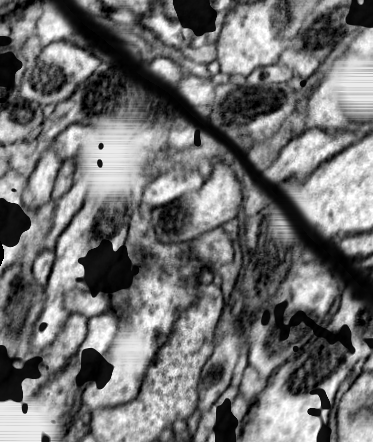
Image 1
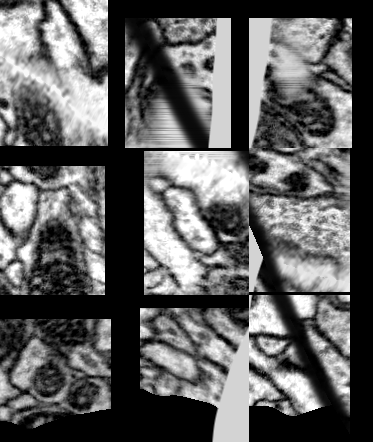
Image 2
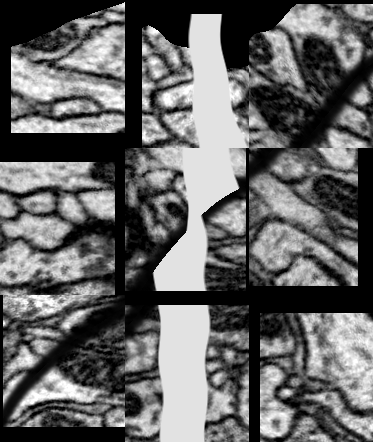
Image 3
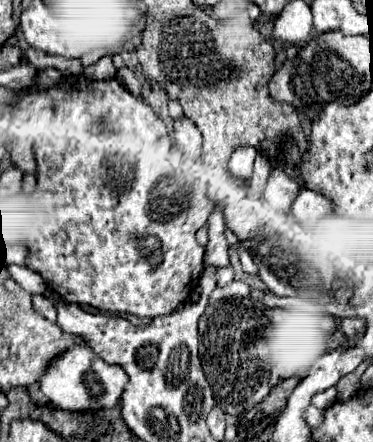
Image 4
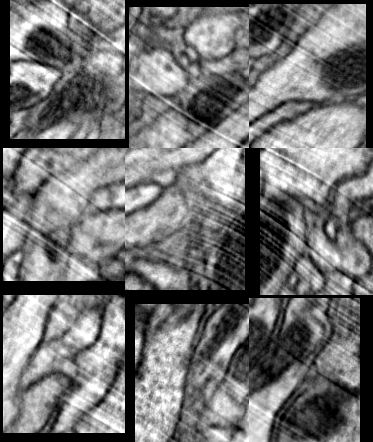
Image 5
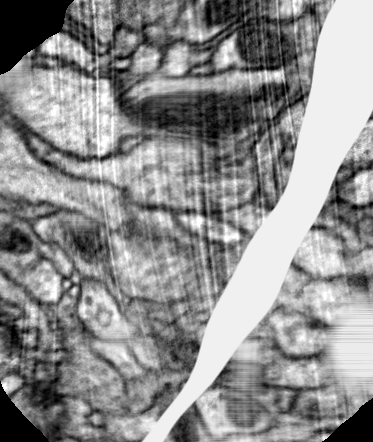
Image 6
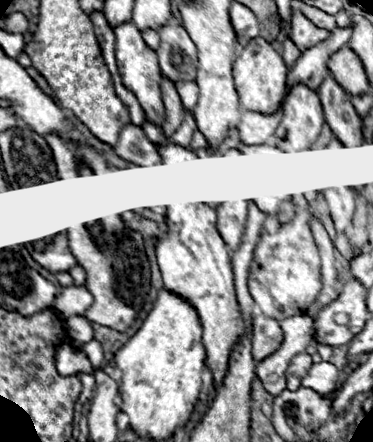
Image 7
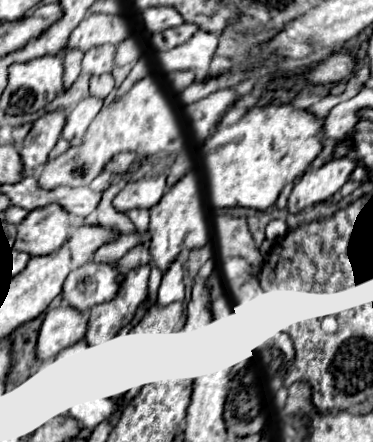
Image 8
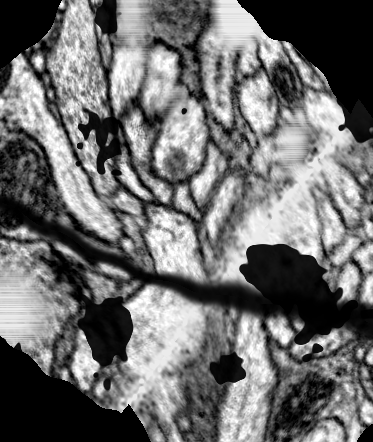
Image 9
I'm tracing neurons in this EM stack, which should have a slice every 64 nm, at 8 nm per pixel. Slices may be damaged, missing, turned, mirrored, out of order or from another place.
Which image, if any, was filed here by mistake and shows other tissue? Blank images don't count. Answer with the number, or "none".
4

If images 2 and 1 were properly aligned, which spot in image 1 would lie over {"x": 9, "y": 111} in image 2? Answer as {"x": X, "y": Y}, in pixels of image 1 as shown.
{"x": 254, "y": 81}

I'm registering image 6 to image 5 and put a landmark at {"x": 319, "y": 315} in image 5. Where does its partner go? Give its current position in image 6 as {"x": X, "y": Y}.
{"x": 188, "y": 9}

